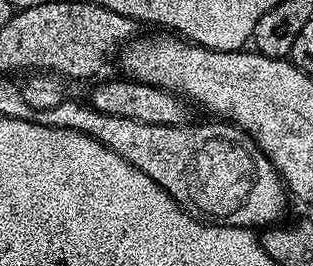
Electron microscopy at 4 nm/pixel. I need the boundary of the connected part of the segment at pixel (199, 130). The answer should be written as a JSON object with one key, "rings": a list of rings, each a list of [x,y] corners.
{"rings":[[[73,98],[63,99],[52,109],[39,110],[39,116],[35,116],[33,122],[37,122],[37,126],[69,128],[74,132],[84,132],[85,135],[100,140],[105,147],[121,154],[125,162],[149,174],[149,178],[153,178],[153,182],[157,182],[161,190],[165,190],[181,207],[204,221],[227,224],[230,228],[263,230],[268,226],[278,225],[284,219],[283,211],[287,208],[289,193],[279,178],[278,170],[269,162],[267,155],[256,146],[254,140],[230,122],[211,122],[215,124],[184,122],[169,126],[149,126],[145,122],[133,122],[133,118],[101,114],[90,106],[79,108],[78,102]]]}

